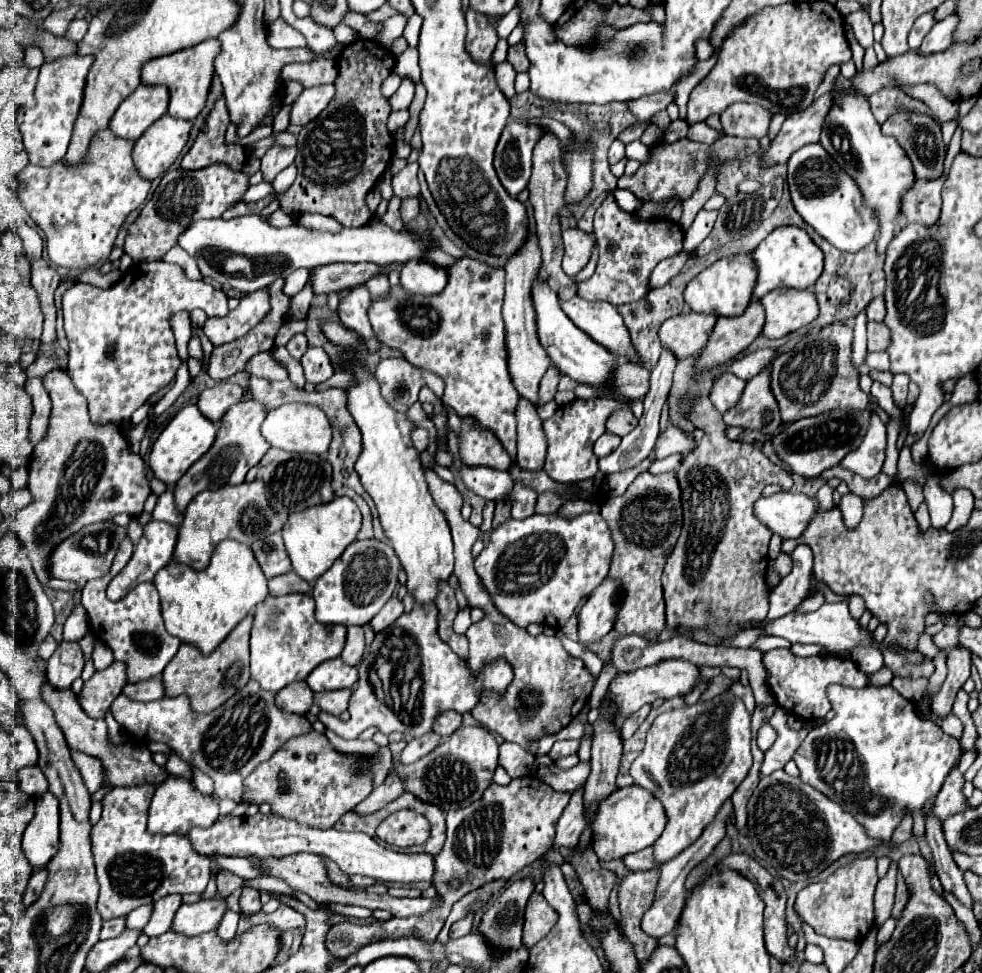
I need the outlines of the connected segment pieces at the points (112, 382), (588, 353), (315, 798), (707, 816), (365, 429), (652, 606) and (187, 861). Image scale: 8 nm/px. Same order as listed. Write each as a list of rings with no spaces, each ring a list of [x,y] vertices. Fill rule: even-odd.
[[[164,260],[144,262],[142,266],[130,268],[118,284],[104,290],[86,284],[74,282],[62,296],[62,310],[66,320],[66,334],[70,328],[70,360],[68,374],[76,390],[88,400],[90,416],[94,422],[126,422],[154,392],[166,386],[180,366],[180,358],[174,344],[174,332],[170,328],[170,312],[202,308],[208,316],[226,316],[228,314],[228,296],[222,290],[216,290],[208,282],[194,282],[184,276],[184,270],[178,264],[168,264]]]
[[[542,274],[536,276],[530,294],[532,294],[534,310],[536,310],[538,338],[540,338],[540,344],[544,346],[544,350],[548,352],[552,364],[556,368],[560,368],[564,374],[572,376],[576,382],[586,382],[586,384],[604,388],[610,374],[618,366],[618,360],[606,348],[600,348],[600,344],[588,340],[588,336],[584,332],[580,332],[580,328],[576,328],[572,324],[572,320],[568,320],[568,316],[560,308],[558,294],[550,288],[546,276],[542,276]]]
[[[310,732],[308,736],[290,740],[272,760],[261,763],[260,768],[248,776],[248,792],[244,792],[244,800],[252,804],[268,802],[276,816],[328,830],[344,812],[352,810],[372,792],[372,782],[370,778],[362,776],[364,772],[368,772],[368,762],[346,764],[342,754],[332,748],[326,736]],[[308,754],[316,754],[316,760],[310,762]],[[280,772],[286,774],[284,780],[280,780]]]
[[[732,692],[718,694],[708,702],[698,702],[694,706],[682,706],[678,710],[664,712],[654,720],[646,736],[646,748],[634,760],[630,774],[634,778],[634,784],[650,790],[654,798],[660,800],[666,812],[666,828],[662,836],[652,844],[656,866],[662,866],[664,862],[676,858],[700,836],[704,826],[712,822],[712,816],[716,816],[722,802],[732,796],[736,786],[746,778],[750,766],[750,714],[744,708],[744,702],[732,696]]]
[[[358,366],[352,374],[358,384],[348,390],[348,408],[364,440],[362,454],[356,462],[360,482],[372,496],[382,528],[408,574],[408,592],[412,592],[420,604],[434,602],[438,580],[448,580],[454,570],[454,544],[448,522],[428,492],[420,466],[420,454],[412,446],[410,432],[414,424],[406,418],[406,414],[400,414],[386,404],[372,374]]]
[[[646,470],[638,474],[622,496],[602,502],[600,514],[606,520],[614,540],[608,578],[618,580],[622,592],[614,632],[650,636],[648,640],[652,640],[664,630],[666,624],[660,578],[682,530],[682,490],[676,472],[650,474]]]
[[[116,788],[104,796],[102,818],[92,828],[92,856],[96,864],[96,876],[100,884],[98,912],[102,920],[112,920],[126,916],[142,904],[154,904],[166,894],[186,894],[186,892],[204,892],[210,880],[210,858],[200,856],[186,836],[154,836],[146,832],[148,806],[154,796],[154,788]]]

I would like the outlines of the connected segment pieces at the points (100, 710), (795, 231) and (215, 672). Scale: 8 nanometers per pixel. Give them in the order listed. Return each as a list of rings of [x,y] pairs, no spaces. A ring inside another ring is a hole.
[[[120,662],[110,664],[104,670],[96,670],[90,680],[84,682],[78,702],[90,718],[104,718],[110,704],[120,696],[126,684],[126,668]]]
[[[796,226],[776,228],[772,234],[768,234],[768,238],[760,242],[760,246],[752,252],[752,258],[758,268],[754,294],[750,298],[752,302],[758,302],[762,296],[766,296],[776,288],[806,290],[818,280],[824,266],[824,254],[820,252],[820,248],[810,240],[810,236],[804,230]]]
[[[252,614],[246,616],[216,652],[212,656],[200,656],[196,648],[190,644],[182,644],[178,654],[170,660],[170,664],[162,672],[162,684],[164,684],[164,696],[180,696],[186,694],[190,698],[190,706],[196,714],[208,714],[216,708],[220,708],[228,698],[232,698],[240,688],[244,688],[250,680],[248,672],[248,638],[252,628]]]

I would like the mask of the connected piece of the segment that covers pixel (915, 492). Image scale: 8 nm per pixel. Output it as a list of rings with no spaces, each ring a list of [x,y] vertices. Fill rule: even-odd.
[[[906,480],[902,487],[906,492],[906,496],[908,496],[908,502],[912,504],[912,510],[916,510],[924,500],[923,489],[912,480]]]

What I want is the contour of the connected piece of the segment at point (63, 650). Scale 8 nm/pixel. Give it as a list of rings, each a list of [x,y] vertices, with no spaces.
[[[60,642],[46,662],[48,682],[56,688],[68,688],[84,668],[84,654],[78,642]]]

